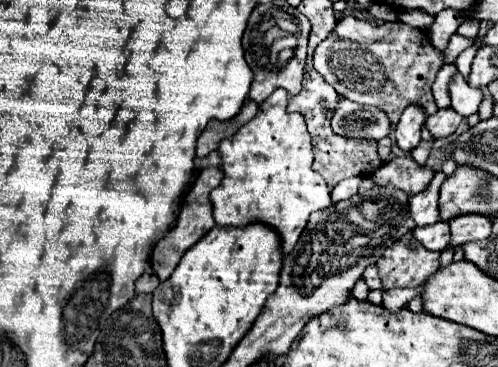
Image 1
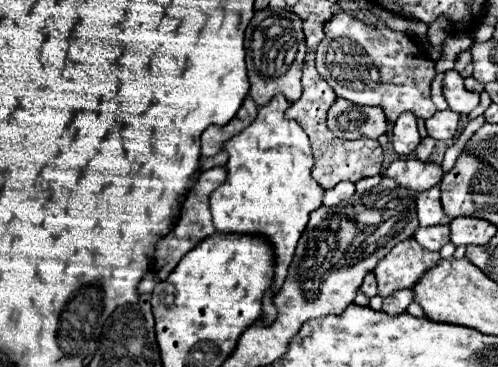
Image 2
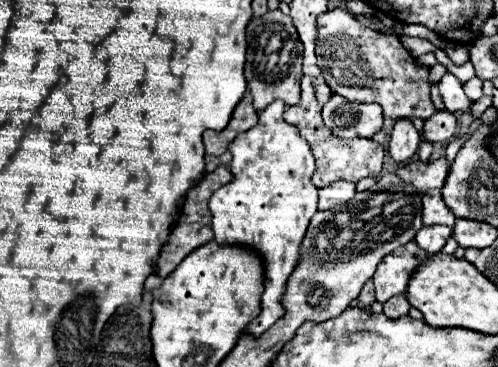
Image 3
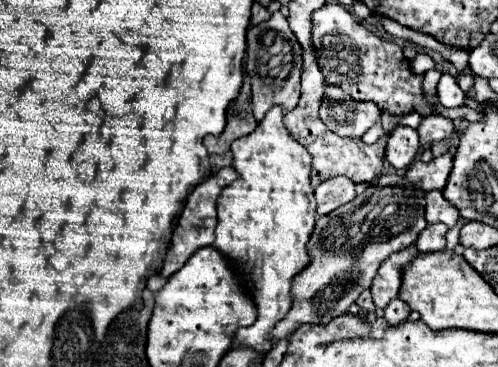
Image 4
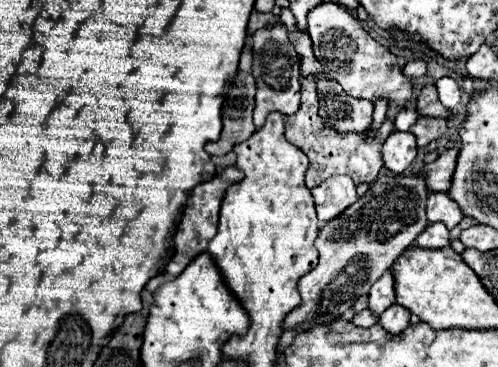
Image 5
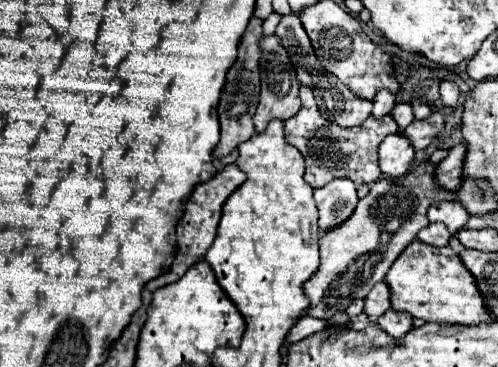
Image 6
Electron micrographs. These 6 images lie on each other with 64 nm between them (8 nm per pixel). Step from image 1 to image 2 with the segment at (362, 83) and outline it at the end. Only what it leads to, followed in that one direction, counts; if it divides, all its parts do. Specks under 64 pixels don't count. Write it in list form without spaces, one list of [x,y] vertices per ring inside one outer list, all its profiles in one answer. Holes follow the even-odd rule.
[[[342,10],[336,12],[332,20],[328,22],[326,36],[318,44],[318,50],[316,50],[316,70],[334,88],[336,96],[350,100],[354,104],[360,104],[360,106],[380,106],[390,122],[396,122],[398,116],[404,112],[416,112],[416,116],[422,120],[434,116],[436,106],[430,100],[430,84],[436,76],[434,66],[436,62],[428,58],[426,50],[422,48],[422,44],[414,40],[412,34],[396,32],[390,28],[368,26]]]

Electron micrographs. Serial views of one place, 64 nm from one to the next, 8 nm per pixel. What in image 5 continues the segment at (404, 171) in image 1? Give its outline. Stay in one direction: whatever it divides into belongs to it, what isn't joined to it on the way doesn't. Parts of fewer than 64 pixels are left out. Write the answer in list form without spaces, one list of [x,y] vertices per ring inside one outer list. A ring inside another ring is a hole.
[[[456,148],[444,150],[434,162],[424,164],[424,168],[420,170],[420,174],[426,180],[426,188],[430,188],[430,192],[448,192],[452,172],[456,166],[456,152],[458,152]]]

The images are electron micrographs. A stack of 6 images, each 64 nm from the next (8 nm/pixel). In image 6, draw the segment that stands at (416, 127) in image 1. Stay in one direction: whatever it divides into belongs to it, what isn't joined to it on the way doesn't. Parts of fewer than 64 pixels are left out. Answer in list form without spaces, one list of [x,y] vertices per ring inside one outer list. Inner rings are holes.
[[[390,134],[378,148],[380,170],[390,178],[398,178],[408,172],[414,160],[414,148],[404,134]]]

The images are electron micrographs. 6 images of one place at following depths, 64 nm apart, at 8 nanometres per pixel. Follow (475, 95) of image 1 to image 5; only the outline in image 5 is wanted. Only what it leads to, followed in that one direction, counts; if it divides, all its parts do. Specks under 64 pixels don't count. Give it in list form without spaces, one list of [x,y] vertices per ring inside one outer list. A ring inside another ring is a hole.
[[[444,76],[444,78],[440,78],[440,80],[436,82],[436,86],[438,86],[440,102],[442,102],[446,108],[454,108],[454,106],[460,102],[462,92],[460,92],[460,86],[458,86],[458,82],[456,82],[454,78]]]

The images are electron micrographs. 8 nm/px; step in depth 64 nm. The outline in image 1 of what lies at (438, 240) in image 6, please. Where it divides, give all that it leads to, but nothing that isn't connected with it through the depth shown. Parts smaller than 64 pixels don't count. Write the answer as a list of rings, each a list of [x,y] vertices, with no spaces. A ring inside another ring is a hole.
[[[436,222],[414,230],[416,240],[428,250],[444,250],[450,244],[450,228],[446,222]]]

